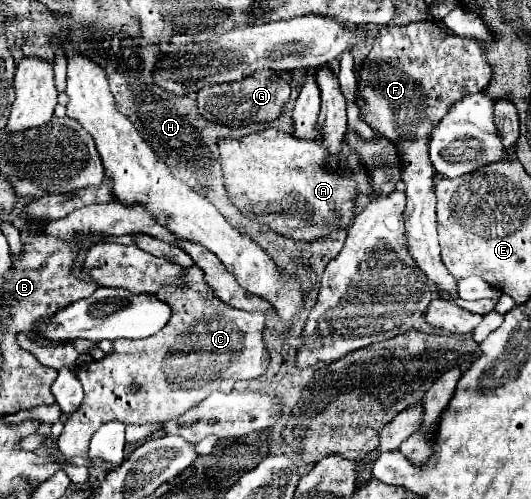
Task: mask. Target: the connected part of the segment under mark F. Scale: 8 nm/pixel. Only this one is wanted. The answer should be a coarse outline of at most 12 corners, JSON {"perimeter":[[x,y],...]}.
{"perimeter":[[431,21],[383,27],[361,119],[405,183],[407,247],[457,299],[435,229],[433,127],[491,81],[483,47]]}

